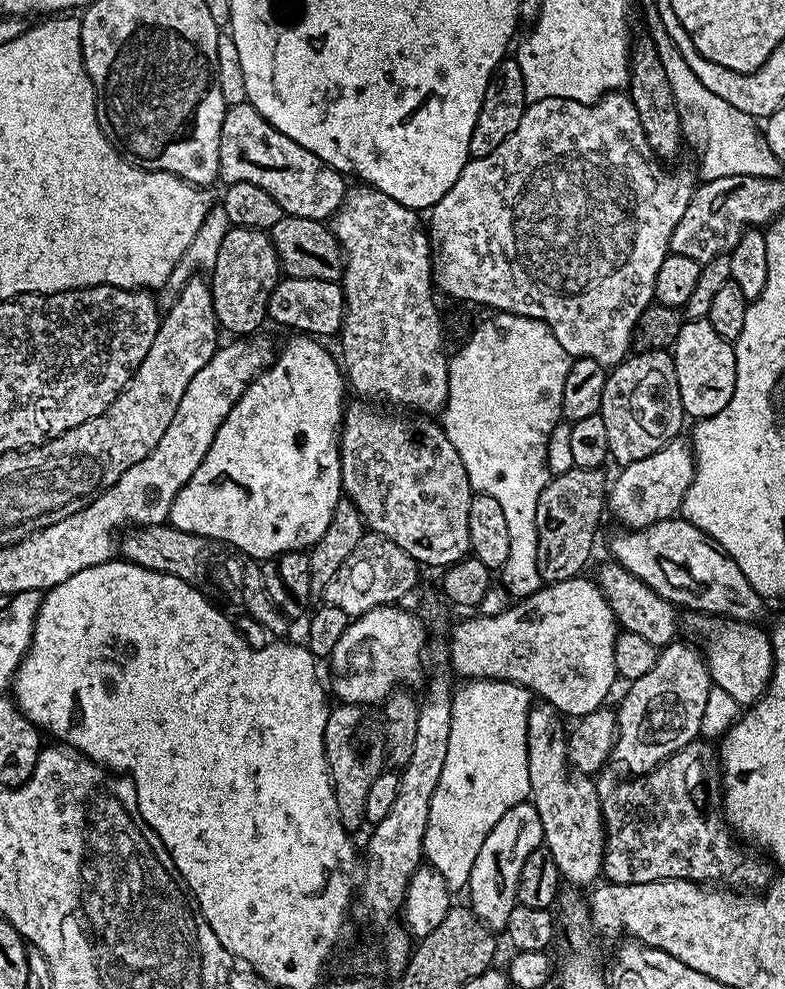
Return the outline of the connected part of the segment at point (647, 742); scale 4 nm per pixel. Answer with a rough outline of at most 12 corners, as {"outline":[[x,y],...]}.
{"outline":[[665,644],[615,709],[612,756],[654,770],[700,736],[714,685]]}

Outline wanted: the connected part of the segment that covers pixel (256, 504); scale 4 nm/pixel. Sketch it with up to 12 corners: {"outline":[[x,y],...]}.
{"outline":[[296,334],[167,523],[261,562],[326,534],[346,377]]}

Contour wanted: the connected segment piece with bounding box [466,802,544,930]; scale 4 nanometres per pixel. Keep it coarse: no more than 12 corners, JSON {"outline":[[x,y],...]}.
{"outline":[[531,802],[510,806],[486,834],[467,903],[502,930],[518,874],[544,843]]}

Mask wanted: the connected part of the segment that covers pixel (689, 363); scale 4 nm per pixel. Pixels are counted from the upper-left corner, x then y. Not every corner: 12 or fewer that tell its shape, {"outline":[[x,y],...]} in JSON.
{"outline":[[685,319],[670,351],[685,417],[734,398],[736,350]]}

